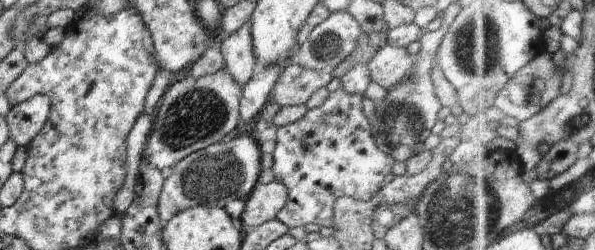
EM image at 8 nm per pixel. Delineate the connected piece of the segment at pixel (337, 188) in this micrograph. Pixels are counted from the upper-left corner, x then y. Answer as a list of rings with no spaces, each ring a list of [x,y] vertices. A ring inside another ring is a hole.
[[[339,88],[323,105],[308,110],[299,120],[277,128],[271,170],[275,181],[288,188],[288,199],[276,219],[288,228],[317,224],[331,229],[337,197],[371,200],[390,179],[395,160],[375,144],[369,116],[362,110],[363,98],[363,95],[352,95]]]

